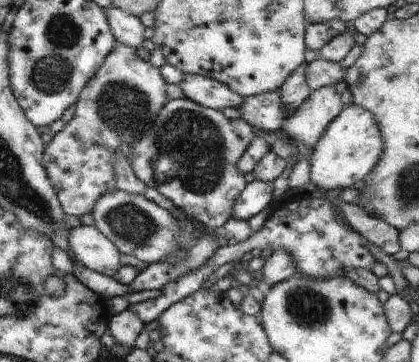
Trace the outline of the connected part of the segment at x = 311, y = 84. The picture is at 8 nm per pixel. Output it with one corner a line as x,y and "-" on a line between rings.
355,43
347,56
337,62
317,58
304,66
304,79
309,90
315,90
327,85
335,85
342,80
345,71
357,60
362,53
362,46

